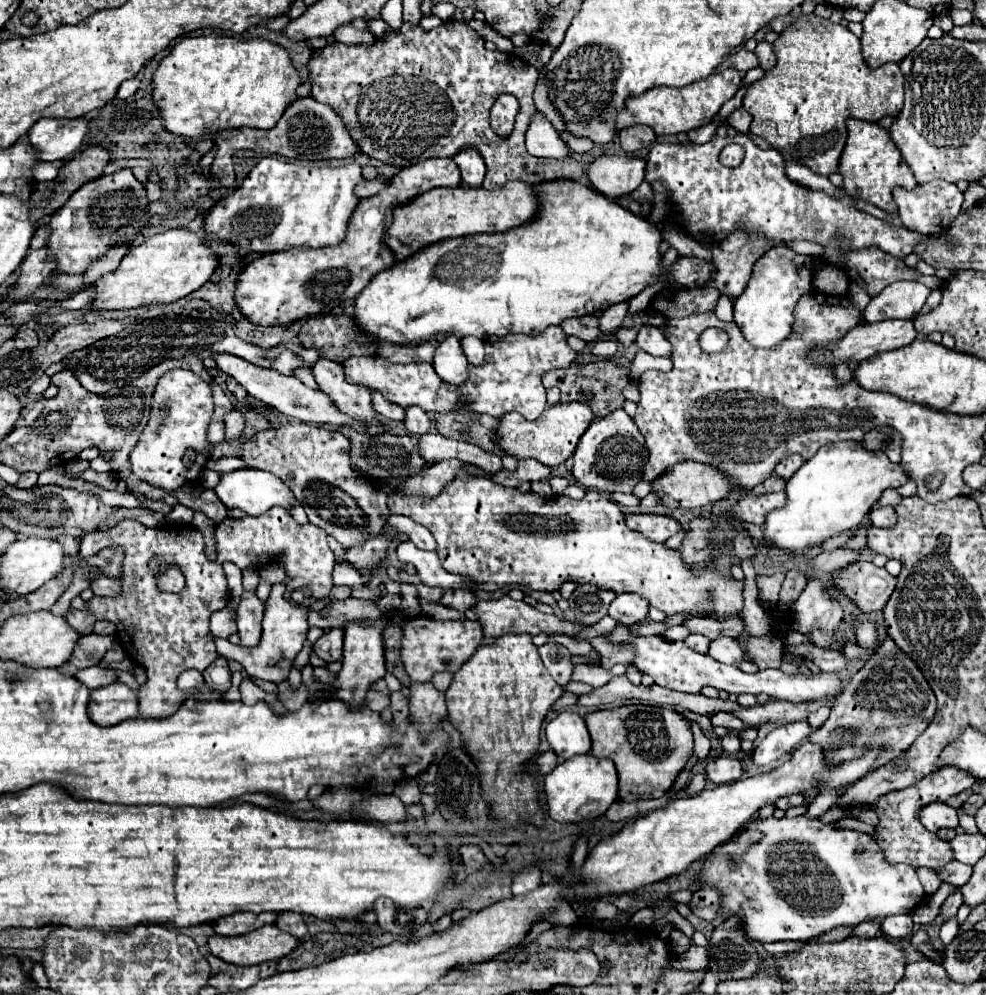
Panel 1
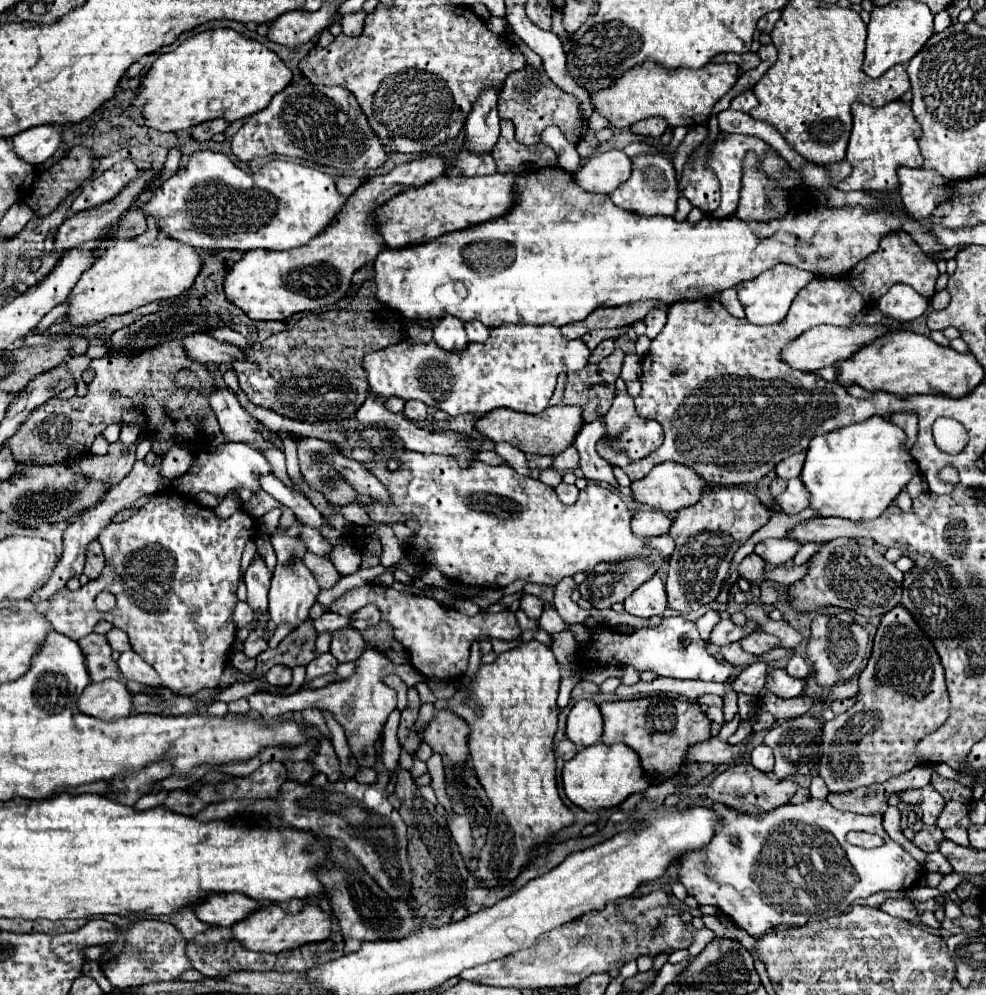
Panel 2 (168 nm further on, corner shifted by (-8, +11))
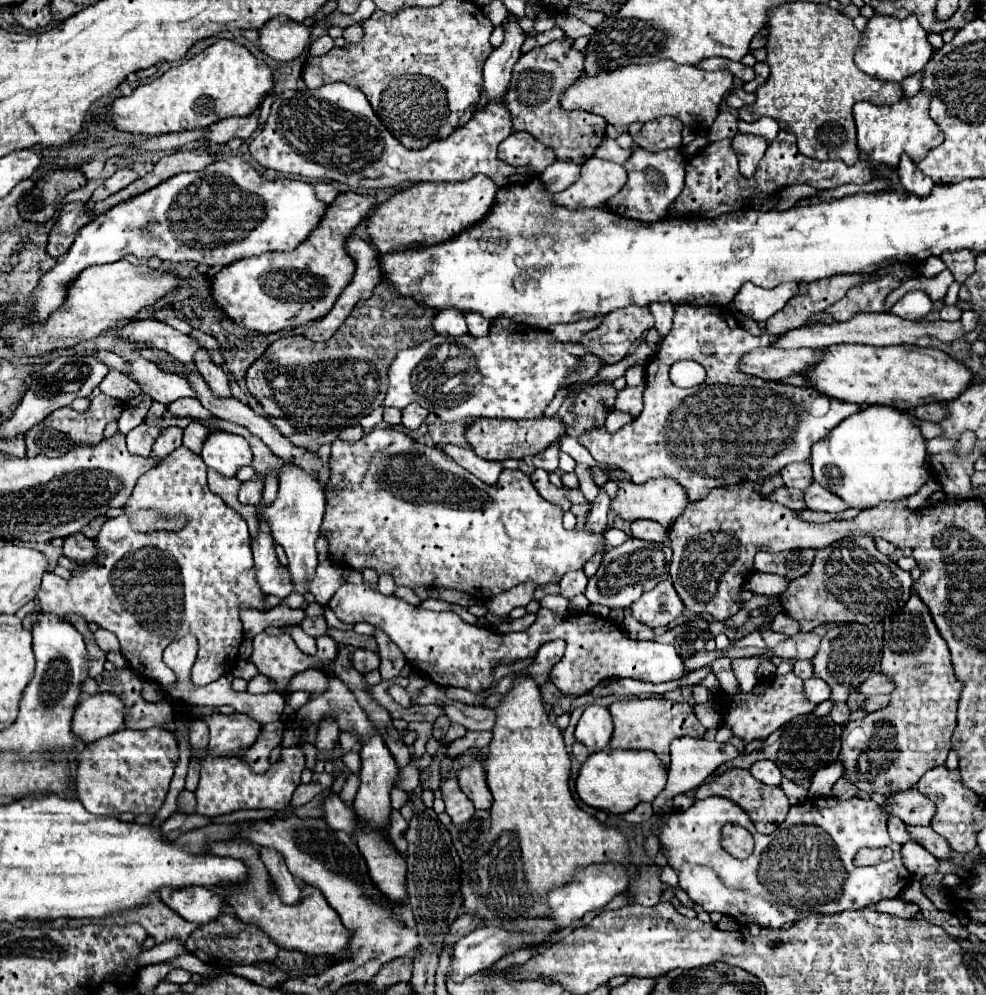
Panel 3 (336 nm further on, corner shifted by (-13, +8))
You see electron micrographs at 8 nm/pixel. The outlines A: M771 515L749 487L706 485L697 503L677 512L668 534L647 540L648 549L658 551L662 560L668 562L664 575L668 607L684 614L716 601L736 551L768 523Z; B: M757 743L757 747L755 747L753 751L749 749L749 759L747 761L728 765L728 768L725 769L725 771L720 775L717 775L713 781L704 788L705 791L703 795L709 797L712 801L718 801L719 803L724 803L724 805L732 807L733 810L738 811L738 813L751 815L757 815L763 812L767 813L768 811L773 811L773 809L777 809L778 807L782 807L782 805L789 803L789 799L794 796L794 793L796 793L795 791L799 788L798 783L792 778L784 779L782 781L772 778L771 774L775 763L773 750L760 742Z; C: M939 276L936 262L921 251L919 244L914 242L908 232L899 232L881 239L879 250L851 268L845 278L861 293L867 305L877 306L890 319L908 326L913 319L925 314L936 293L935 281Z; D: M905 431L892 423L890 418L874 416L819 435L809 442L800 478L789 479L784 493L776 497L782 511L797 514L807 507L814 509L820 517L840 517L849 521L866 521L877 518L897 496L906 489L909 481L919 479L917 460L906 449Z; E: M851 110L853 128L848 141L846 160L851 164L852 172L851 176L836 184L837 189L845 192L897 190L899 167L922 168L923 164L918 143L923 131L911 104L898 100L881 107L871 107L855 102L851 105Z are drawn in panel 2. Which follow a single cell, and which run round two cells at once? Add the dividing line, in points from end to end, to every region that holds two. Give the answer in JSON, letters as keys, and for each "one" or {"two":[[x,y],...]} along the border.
{"A":{"two":[[669,534],[674,543],[674,549],[667,561]]},"B":{"two":[[748,759],[756,768],[770,775]]},"C":{"two":[[929,300],[909,284],[899,282],[892,286],[875,304]]},"D":{"two":[[800,478],[808,490],[810,506]]},"E":"one"}

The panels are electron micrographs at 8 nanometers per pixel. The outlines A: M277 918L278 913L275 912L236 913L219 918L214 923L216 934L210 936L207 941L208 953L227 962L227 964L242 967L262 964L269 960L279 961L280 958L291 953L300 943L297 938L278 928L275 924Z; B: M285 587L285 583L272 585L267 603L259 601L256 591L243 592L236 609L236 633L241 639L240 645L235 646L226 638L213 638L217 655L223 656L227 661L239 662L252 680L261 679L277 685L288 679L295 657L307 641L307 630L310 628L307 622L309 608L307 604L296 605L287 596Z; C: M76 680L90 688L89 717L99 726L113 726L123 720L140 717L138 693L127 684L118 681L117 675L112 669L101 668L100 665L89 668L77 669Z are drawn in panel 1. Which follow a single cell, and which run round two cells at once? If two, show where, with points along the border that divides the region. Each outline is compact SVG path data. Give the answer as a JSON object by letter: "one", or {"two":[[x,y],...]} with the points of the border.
{"A":{"two":[[274,924],[268,923],[240,935],[216,934]]},"B":{"two":[[264,603],[261,634],[258,643],[254,646],[240,645]]},"C":{"two":[[117,681],[96,687],[90,691]]}}

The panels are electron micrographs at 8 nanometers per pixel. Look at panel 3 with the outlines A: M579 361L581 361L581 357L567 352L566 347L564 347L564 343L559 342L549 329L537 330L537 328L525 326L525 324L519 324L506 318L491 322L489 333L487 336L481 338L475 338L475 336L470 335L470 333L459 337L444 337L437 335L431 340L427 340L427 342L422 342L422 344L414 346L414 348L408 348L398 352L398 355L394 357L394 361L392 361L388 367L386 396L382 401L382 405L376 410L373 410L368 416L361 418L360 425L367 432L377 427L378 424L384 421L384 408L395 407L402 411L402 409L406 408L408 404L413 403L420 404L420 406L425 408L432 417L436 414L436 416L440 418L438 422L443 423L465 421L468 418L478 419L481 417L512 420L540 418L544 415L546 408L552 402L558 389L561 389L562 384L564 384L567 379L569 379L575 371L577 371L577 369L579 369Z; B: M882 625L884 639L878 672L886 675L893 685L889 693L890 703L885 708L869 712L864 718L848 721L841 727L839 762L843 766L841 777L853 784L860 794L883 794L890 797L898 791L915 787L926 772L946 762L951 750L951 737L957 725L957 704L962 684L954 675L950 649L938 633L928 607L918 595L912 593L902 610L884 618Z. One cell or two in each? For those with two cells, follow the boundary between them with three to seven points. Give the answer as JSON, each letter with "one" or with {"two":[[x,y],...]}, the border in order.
{"A":"one","B":"one"}

